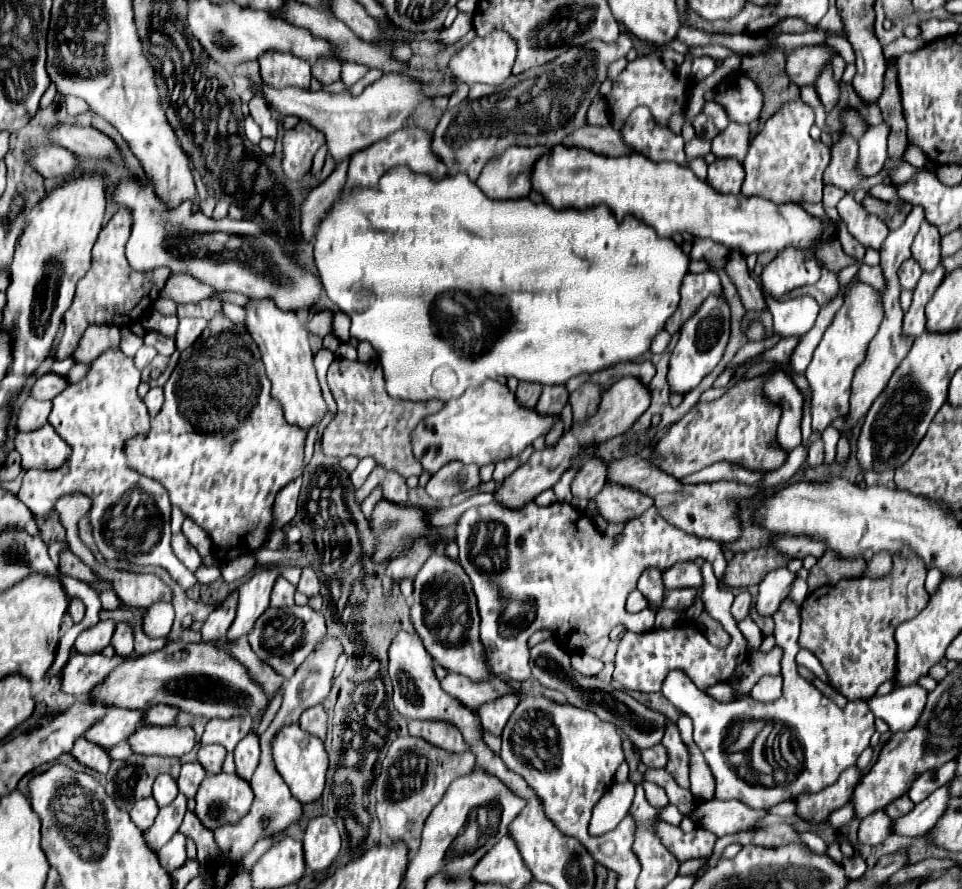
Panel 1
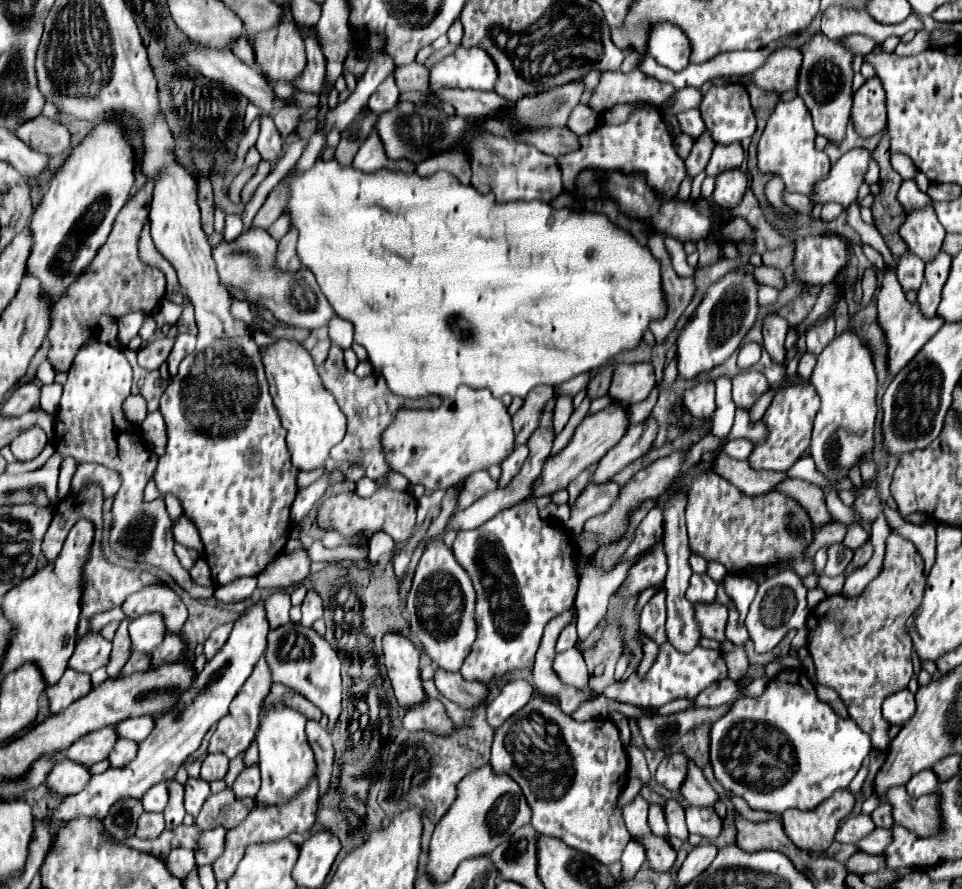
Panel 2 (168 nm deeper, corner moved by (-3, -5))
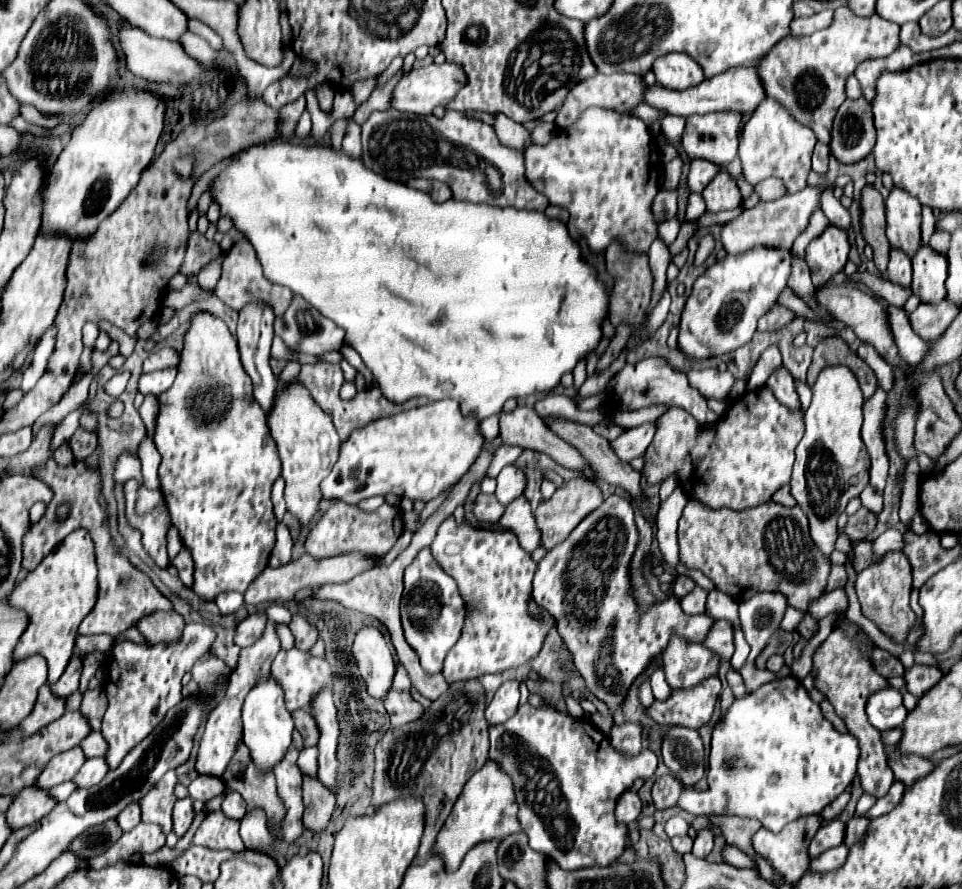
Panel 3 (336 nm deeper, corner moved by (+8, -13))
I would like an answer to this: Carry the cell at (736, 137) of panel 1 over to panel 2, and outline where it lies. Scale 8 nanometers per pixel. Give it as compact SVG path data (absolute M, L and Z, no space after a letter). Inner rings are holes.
M732 143L732 145L716 145L712 151L712 157L706 165L706 175L716 177L718 173L724 173L728 169L736 169L740 167L744 161L744 151L740 143Z

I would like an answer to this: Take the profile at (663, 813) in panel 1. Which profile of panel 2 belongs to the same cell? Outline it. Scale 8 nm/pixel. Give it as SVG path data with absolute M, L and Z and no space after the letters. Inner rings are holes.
M688 807L686 825L690 833L698 833L710 841L714 841L722 831L722 819L716 815L714 809L704 807Z

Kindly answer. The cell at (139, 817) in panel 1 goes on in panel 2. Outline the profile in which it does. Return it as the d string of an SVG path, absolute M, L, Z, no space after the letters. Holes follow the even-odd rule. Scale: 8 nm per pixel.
M144 813L138 819L136 837L140 839L154 839L164 831L164 815L162 813Z

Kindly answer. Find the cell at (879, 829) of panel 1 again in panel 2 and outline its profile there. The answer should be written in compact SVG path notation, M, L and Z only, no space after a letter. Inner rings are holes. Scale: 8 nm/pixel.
M860 813L860 815L848 817L840 825L840 829L836 831L834 841L838 841L838 843L856 843L856 841L860 841L862 837L866 837L872 831L874 831L874 823L872 823L870 815Z

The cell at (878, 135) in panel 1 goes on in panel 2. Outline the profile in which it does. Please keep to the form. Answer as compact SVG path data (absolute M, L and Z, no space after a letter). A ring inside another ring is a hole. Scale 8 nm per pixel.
M852 149L842 155L836 165L832 165L828 177L816 181L816 185L812 187L812 207L826 203L840 203L848 207L852 201L856 201L858 187L864 183L868 161L870 153L866 149Z

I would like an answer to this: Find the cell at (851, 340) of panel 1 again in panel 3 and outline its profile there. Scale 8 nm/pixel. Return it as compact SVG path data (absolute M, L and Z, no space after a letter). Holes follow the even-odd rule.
M845 365L825 367L813 385L813 401L805 411L805 435L797 445L791 495L809 517L811 537L827 557L837 539L837 517L849 499L857 497L869 483L869 455L861 439L863 401L863 391L851 369Z

